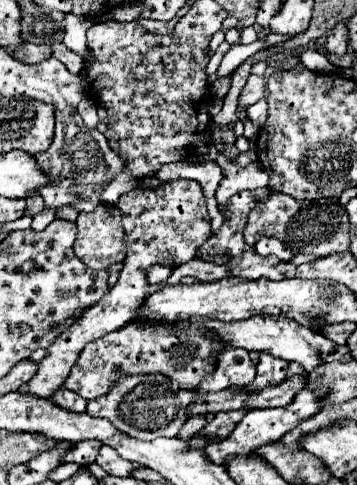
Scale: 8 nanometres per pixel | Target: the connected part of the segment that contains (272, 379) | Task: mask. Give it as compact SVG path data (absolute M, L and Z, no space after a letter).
M260 352L260 364L256 366L256 370L258 370L256 378L254 378L254 382L250 382L246 386L246 390L248 392L260 392L266 386L276 386L276 384L284 382L286 368L288 368L288 362L278 360L266 352Z

